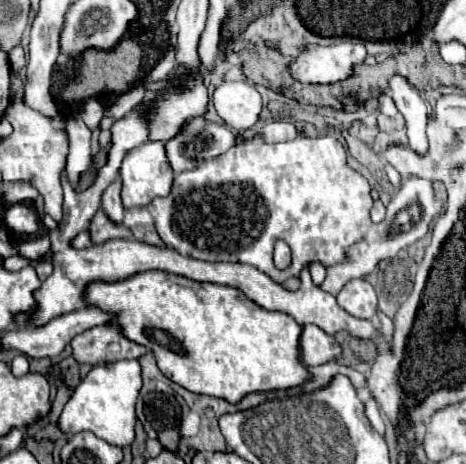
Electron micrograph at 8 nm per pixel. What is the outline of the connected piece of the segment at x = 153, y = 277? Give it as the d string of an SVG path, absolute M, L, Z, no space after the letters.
M146 271L134 275L134 279L126 279L126 283L114 283L114 287L102 287L102 283L90 287L90 291L86 291L86 303L90 303L90 307L114 311L118 315L114 323L122 327L124 335L152 349L160 371L192 393L218 397L234 405L250 393L286 391L312 379L312 373L300 357L302 327L286 313L258 307L236 287L198 283L180 275L166 275L164 271Z

